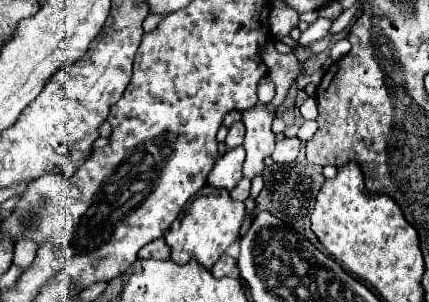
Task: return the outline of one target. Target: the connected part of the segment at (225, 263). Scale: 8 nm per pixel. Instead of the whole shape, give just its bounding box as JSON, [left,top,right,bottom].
[211,255,237,279]

